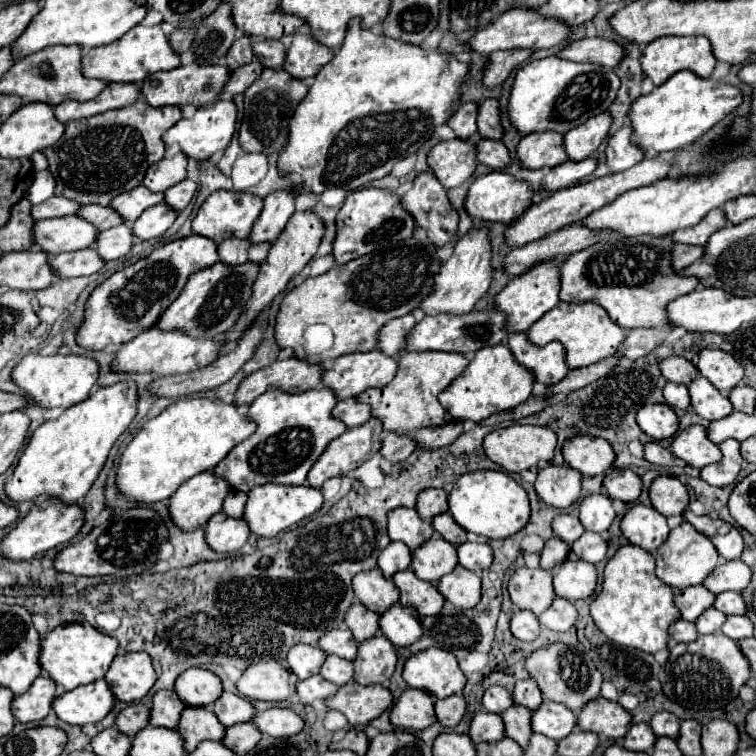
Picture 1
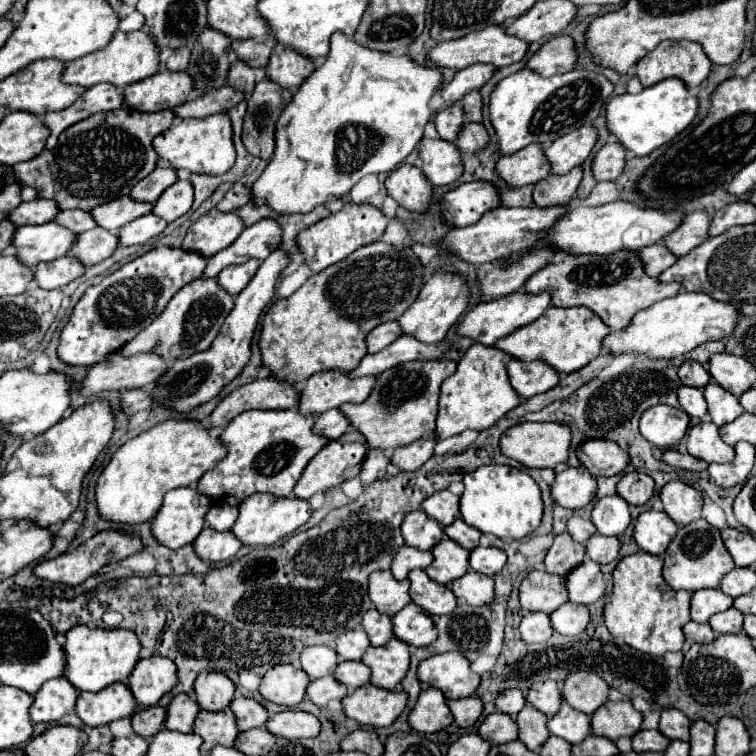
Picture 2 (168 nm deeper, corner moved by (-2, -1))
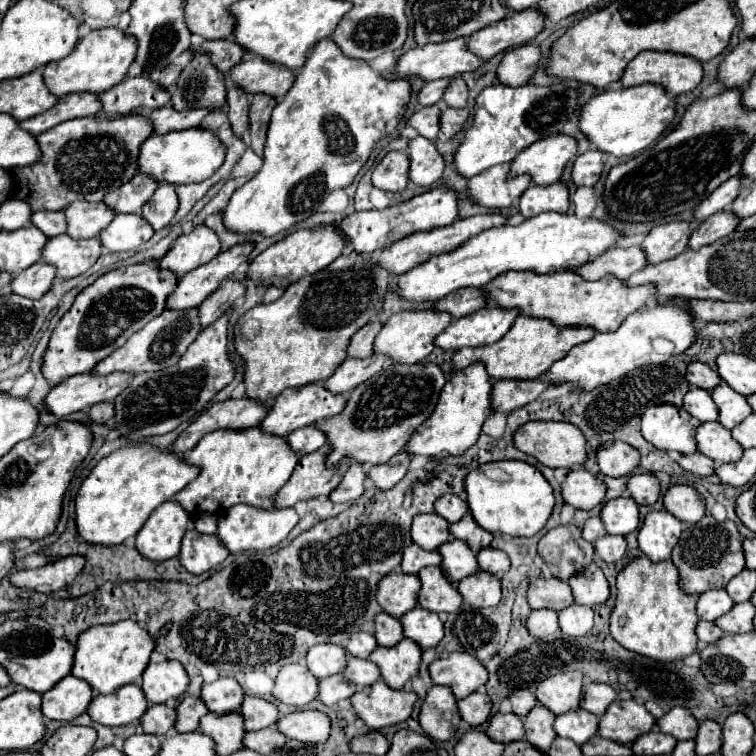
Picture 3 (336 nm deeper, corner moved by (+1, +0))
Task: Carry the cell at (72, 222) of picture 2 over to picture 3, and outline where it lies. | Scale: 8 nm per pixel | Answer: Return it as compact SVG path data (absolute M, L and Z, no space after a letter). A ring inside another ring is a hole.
M34 212L30 218L30 224L36 226L46 236L58 236L66 232L66 220L60 212Z

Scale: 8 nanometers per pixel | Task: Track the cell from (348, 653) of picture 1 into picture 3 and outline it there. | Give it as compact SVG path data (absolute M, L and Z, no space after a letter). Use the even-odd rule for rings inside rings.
M356 632L356 634L350 636L346 650L348 650L352 656L368 658L376 646L378 646L378 642L376 642L374 634L370 634L370 632Z

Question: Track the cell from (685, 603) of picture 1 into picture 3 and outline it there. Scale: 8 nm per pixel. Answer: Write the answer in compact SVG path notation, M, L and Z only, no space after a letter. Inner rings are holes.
M712 590L698 598L698 616L700 620L716 620L730 612L734 600L728 596L726 590Z

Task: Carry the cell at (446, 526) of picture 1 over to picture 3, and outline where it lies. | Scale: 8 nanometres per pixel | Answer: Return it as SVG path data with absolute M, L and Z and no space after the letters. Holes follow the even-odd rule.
M466 514L460 522L450 524L450 532L454 538L464 540L474 552L488 548L492 542L492 534L488 530L484 530L482 526L478 526L476 520L472 518L472 514Z

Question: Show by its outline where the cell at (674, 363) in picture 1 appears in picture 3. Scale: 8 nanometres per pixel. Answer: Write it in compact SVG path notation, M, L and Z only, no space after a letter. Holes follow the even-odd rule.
M692 362L688 366L688 374L686 374L690 386L696 386L696 388L704 388L704 390L714 390L722 378L716 374L716 370L712 370L708 364L704 362Z

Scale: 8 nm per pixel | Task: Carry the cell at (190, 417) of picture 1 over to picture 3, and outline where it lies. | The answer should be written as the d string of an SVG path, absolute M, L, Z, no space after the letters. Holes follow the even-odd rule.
M130 446L102 458L76 492L76 530L78 538L88 544L116 546L136 536L144 520L166 500L178 494L198 476L196 466L188 466L172 452L160 452L154 446Z

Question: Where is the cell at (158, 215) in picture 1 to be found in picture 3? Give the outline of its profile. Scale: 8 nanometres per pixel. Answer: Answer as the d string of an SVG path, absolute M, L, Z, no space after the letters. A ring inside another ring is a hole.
M116 214L114 220L100 232L100 242L108 252L136 250L154 236L152 226L140 214Z

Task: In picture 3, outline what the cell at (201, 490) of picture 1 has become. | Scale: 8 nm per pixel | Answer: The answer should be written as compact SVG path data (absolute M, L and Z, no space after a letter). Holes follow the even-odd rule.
M164 502L158 506L140 532L136 534L136 550L152 562L164 562L176 558L180 552L180 540L190 524L190 514L176 502Z

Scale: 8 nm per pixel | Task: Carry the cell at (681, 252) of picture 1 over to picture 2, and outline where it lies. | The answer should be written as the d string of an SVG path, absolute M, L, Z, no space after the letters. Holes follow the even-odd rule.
M663 243L643 247L639 251L639 257L643 259L645 271L651 277L659 277L667 267L671 267L677 261L677 255L671 255L671 251L667 251L667 247L663 247Z

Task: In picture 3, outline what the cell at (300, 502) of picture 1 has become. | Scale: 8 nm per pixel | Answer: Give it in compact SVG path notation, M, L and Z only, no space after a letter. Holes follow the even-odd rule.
M236 504L228 508L224 514L220 514L216 536L230 554L248 552L248 550L268 550L272 546L278 546L282 540L286 540L286 536L296 524L298 524L298 514L294 512L294 508L258 510L254 506Z

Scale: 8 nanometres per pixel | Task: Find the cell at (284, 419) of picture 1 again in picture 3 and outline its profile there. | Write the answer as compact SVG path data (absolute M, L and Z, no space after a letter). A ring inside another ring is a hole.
M248 428L242 432L228 432L228 430L212 432L212 434L204 436L196 444L194 450L184 454L184 462L198 466L200 474L180 494L174 496L174 502L180 502L180 506L184 506L184 510L188 510L190 516L196 516L200 512L214 514L216 506L220 510L228 510L234 504L248 504L248 506L256 506L256 508L264 508L264 510L272 508L276 492L288 482L298 460L300 460L300 456L294 454L294 450L290 450L286 438L272 438L272 434L264 434L260 428Z

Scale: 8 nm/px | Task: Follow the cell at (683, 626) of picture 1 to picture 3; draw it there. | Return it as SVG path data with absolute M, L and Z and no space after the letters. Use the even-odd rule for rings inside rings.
M700 620L700 622L698 622L698 628L696 628L696 634L698 634L698 638L704 640L704 642L716 642L716 640L720 640L720 636L722 636L724 632L722 632L714 622Z

